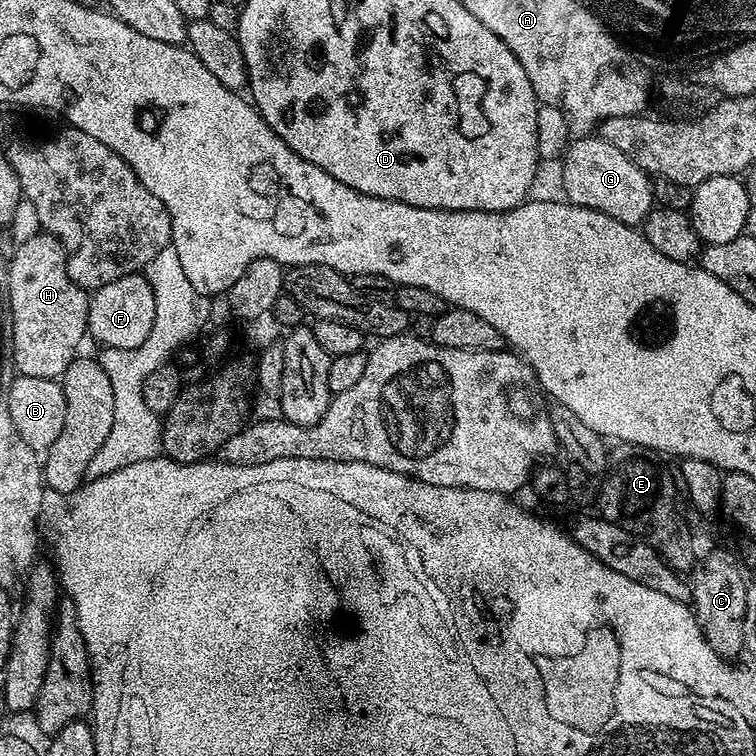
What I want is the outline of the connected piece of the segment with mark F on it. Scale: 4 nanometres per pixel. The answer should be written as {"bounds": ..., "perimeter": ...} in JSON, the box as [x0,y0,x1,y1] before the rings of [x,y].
{"bounds":[88,275,156,348],"perimeter":[[[147,275],[123,276],[95,289],[88,301],[88,332],[104,348],[137,348],[154,326],[156,299]]]}

